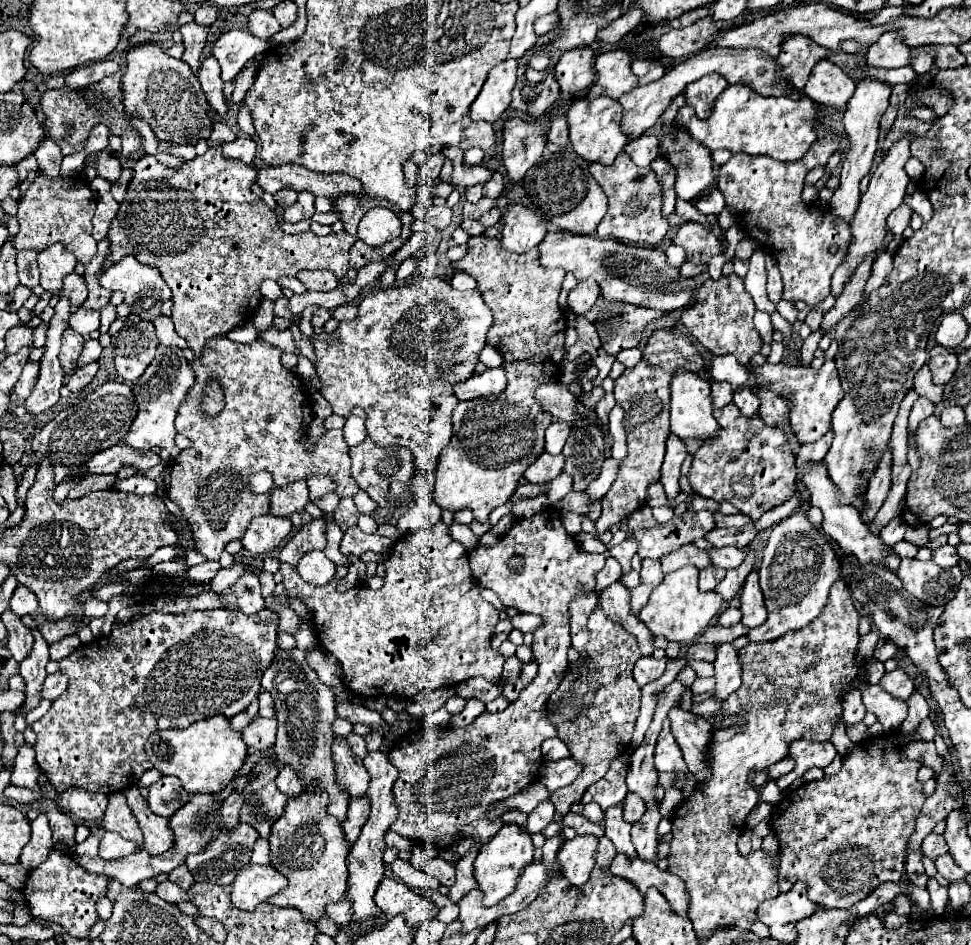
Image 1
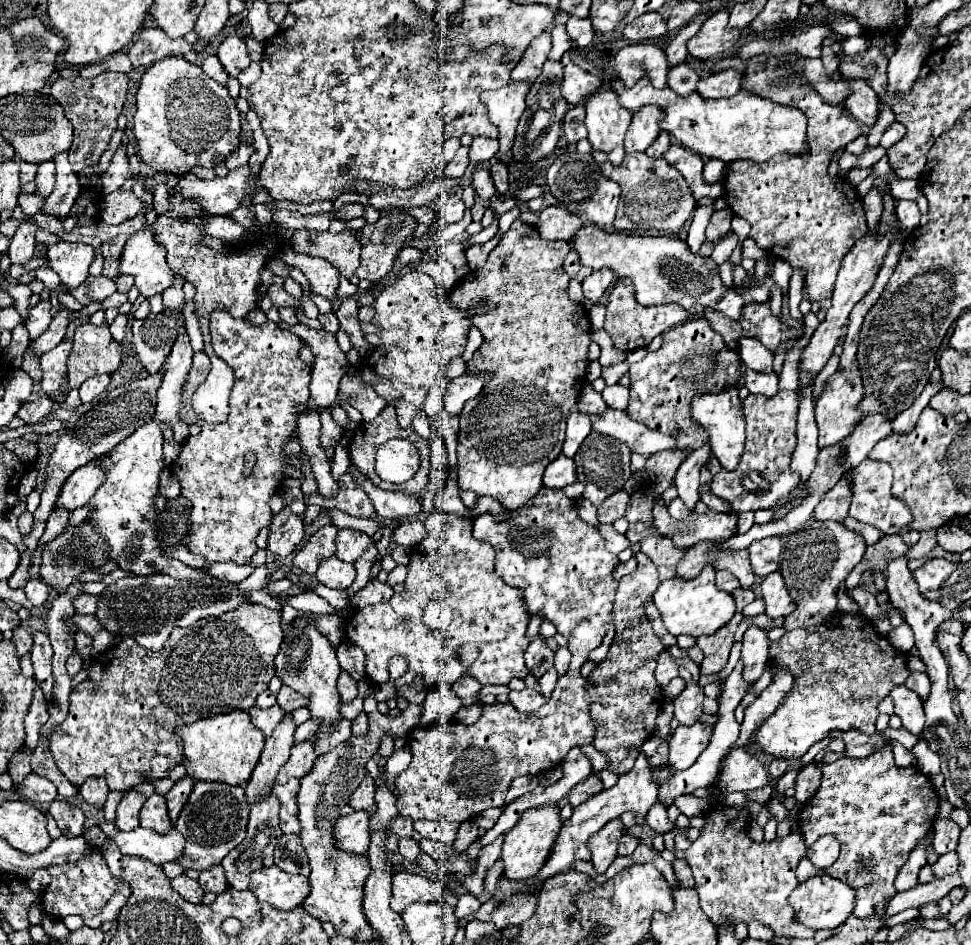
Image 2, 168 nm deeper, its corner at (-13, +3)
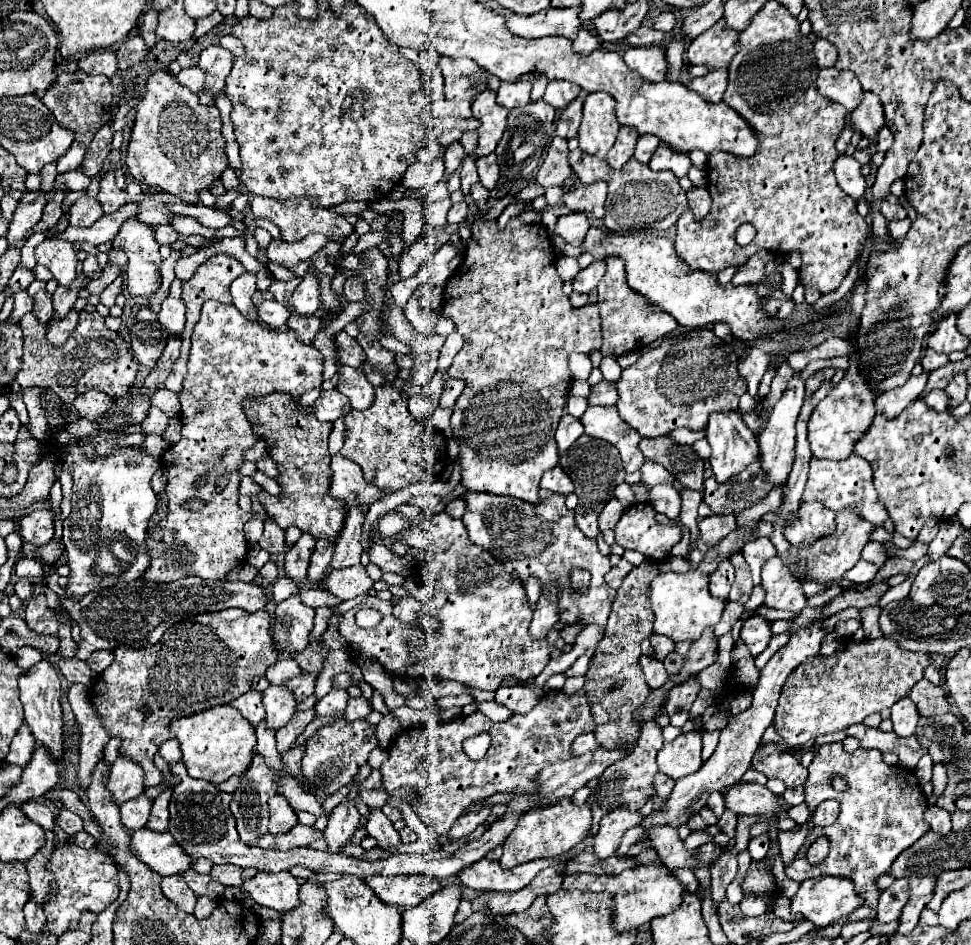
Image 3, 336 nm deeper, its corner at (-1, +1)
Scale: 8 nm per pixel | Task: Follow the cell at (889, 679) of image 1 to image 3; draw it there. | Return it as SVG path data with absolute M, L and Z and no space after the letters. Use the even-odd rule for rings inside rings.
M924 678L914 684L914 688L908 692L908 698L916 704L920 716L938 716L950 710L944 690Z

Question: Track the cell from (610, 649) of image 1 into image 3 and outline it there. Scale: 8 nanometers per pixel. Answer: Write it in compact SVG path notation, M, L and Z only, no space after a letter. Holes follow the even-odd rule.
M644 560L640 566L636 566L618 588L618 594L612 602L612 614L608 618L604 638L596 646L596 652L590 660L590 668L586 672L586 698L592 710L592 718L596 720L596 742L606 748L614 750L614 746L634 746L634 740L638 740L640 722L634 720L634 714L640 706L646 704L650 696L650 688L644 682L642 668L638 664L640 658L640 642L652 634L652 622L654 612L648 602L648 590L650 582L658 576L658 564Z

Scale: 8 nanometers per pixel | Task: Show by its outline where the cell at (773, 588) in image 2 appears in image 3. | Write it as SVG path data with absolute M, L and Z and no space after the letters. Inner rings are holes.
M772 558L762 568L762 584L766 590L764 606L774 610L800 612L806 606L806 596L802 592L800 580L788 570L780 558Z

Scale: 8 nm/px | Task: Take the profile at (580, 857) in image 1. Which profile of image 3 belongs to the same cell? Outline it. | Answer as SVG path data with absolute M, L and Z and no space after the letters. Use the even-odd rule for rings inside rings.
M614 808L600 820L600 830L594 836L594 854L598 860L606 860L616 854L616 848L622 840L626 828L640 824L642 818L638 812L630 812L626 808Z

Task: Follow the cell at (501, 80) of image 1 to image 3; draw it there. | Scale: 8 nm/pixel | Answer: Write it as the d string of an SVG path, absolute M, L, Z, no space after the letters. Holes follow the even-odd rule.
M486 88L482 90L476 100L472 102L472 116L480 120L480 130L478 130L478 148L476 156L488 156L494 152L498 146L504 130L506 130L506 118L508 112L504 106L496 102L496 92Z

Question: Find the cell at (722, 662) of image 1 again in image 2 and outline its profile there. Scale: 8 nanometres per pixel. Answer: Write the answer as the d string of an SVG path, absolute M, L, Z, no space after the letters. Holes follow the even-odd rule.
M750 626L742 638L742 662L744 662L744 680L756 682L768 662L768 632L760 626Z

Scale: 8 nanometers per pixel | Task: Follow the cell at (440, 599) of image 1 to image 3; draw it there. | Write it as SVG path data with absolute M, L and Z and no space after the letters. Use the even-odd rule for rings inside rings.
M444 510L428 514L428 516L422 514L422 518L418 520L418 526L430 538L430 546L426 550L428 562L422 566L422 580L430 582L436 588L436 592L426 604L422 604L422 608L416 614L416 622L410 622L410 624L396 620L392 616L392 604L382 602L378 598L366 598L352 610L344 612L340 618L338 632L346 638L348 646L352 648L350 652L352 652L354 660L360 666L366 660L378 662L390 676L396 676L396 678L428 676L428 678L442 678L442 680L458 680L458 682L464 682L464 684L468 684L472 688L480 688L480 690L498 690L498 686L504 678L516 678L518 682L526 682L528 678L538 676L548 662L550 650L548 650L546 640L530 642L528 626L530 626L532 610L528 608L522 582L518 582L516 578L510 578L510 574L502 574L502 566L498 566L498 562L492 558L492 554L468 540L466 526L462 524L462 520L450 518ZM360 608L378 610L382 614L380 624L370 630L360 628L354 622L354 614ZM426 620L438 622L438 628L434 634L428 634L424 630Z

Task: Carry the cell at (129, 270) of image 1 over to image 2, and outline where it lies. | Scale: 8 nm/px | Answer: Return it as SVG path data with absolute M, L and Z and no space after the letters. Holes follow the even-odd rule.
M144 228L136 232L124 246L120 272L136 278L136 288L150 298L162 294L174 282L174 272L166 264L166 250L154 240L154 232Z

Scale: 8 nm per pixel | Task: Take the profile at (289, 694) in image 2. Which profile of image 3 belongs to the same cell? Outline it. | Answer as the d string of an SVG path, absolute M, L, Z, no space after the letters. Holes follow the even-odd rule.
M302 672L300 676L282 682L282 686L288 688L290 692L294 692L294 698L298 702L302 702L304 698L308 698L308 696L314 694L314 682L316 682L316 676L308 674L308 672Z

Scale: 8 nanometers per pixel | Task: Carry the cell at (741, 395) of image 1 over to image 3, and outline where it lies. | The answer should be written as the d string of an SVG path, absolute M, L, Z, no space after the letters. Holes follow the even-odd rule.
M750 348L748 356L740 360L738 374L742 380L746 380L750 396L757 396L758 384L762 380L762 374L766 372L768 364L770 364L770 356L758 348Z

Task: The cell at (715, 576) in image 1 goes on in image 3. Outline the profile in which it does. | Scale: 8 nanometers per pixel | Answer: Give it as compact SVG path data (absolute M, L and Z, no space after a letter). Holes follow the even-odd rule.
M728 560L720 562L720 566L710 574L710 594L716 598L726 600L730 586L734 582L734 568Z

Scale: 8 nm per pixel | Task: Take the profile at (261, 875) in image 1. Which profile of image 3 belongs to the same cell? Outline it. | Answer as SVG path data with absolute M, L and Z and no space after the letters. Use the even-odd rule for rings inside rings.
M258 872L242 884L242 894L248 894L260 906L288 912L298 906L298 888L290 872Z

